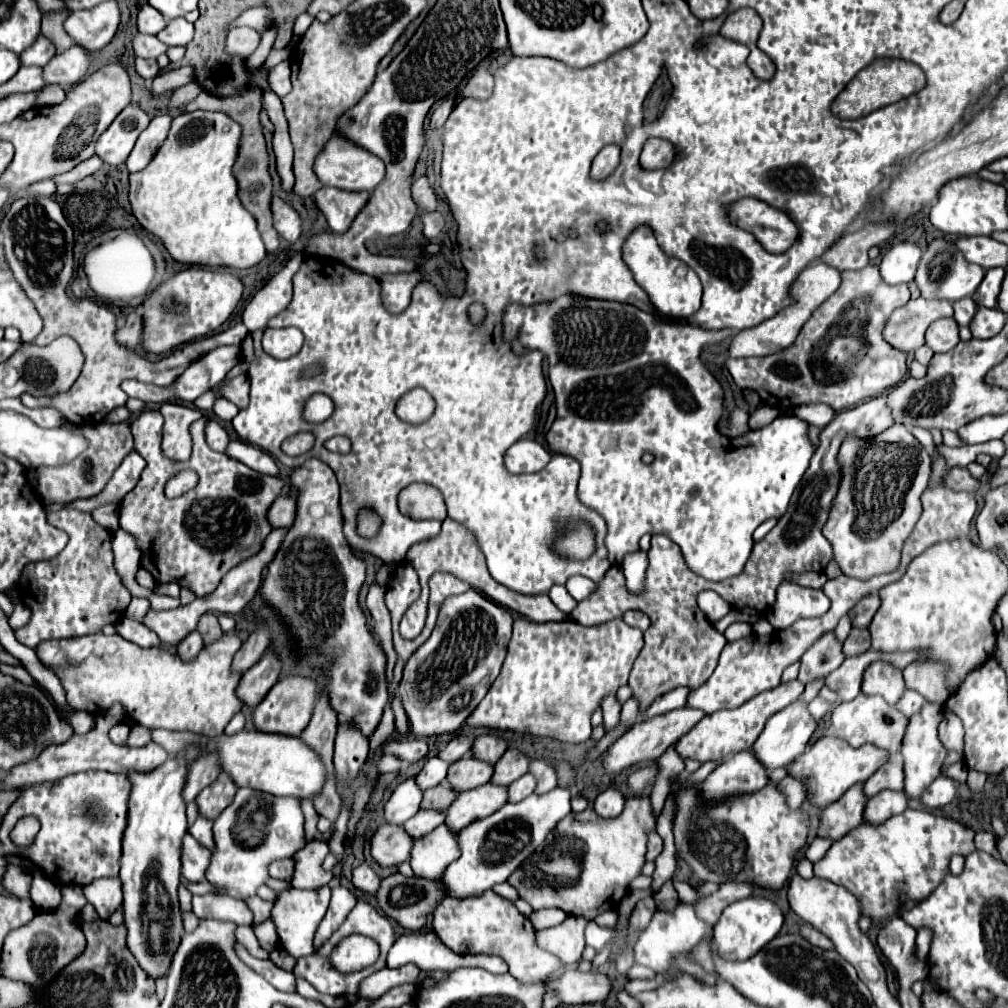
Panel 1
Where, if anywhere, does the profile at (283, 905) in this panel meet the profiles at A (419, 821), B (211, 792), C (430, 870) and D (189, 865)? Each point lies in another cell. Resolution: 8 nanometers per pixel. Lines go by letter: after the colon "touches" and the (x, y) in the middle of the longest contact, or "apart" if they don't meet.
A: apart
B: apart
C: apart
D: apart

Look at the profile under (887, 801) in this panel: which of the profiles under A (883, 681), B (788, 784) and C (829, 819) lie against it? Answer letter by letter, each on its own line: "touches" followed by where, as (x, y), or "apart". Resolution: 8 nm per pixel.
A: apart
B: apart
C: touches (863, 809)

